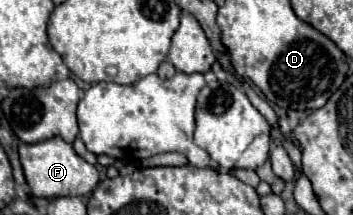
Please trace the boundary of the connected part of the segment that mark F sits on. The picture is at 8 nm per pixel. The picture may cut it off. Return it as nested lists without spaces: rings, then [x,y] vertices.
[[[51,138],[39,144],[21,144],[19,158],[25,172],[25,180],[31,188],[31,194],[37,198],[59,198],[59,196],[89,196],[97,182],[99,172],[93,164],[85,162],[71,144],[61,138]]]

